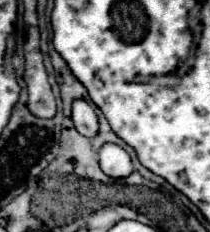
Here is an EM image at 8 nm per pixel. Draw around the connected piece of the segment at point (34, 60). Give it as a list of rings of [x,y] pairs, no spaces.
[[[30,26],[27,29],[27,40],[24,45],[25,72],[23,72],[23,78],[27,82],[27,92],[29,92],[27,108],[31,110],[31,114],[39,118],[53,118],[55,98],[47,82],[43,56],[39,50],[40,31],[38,27]]]

